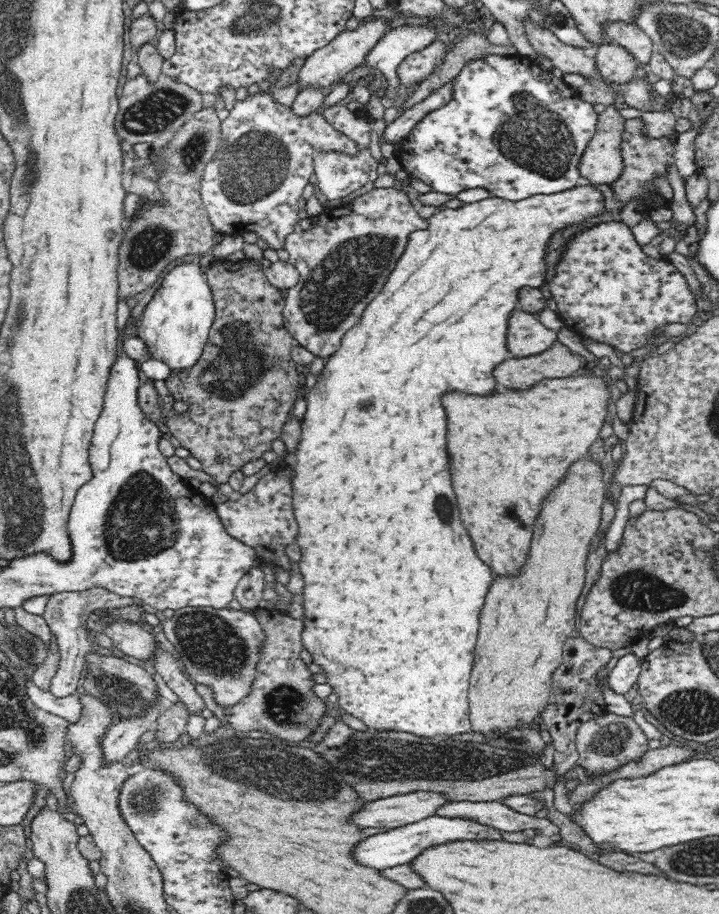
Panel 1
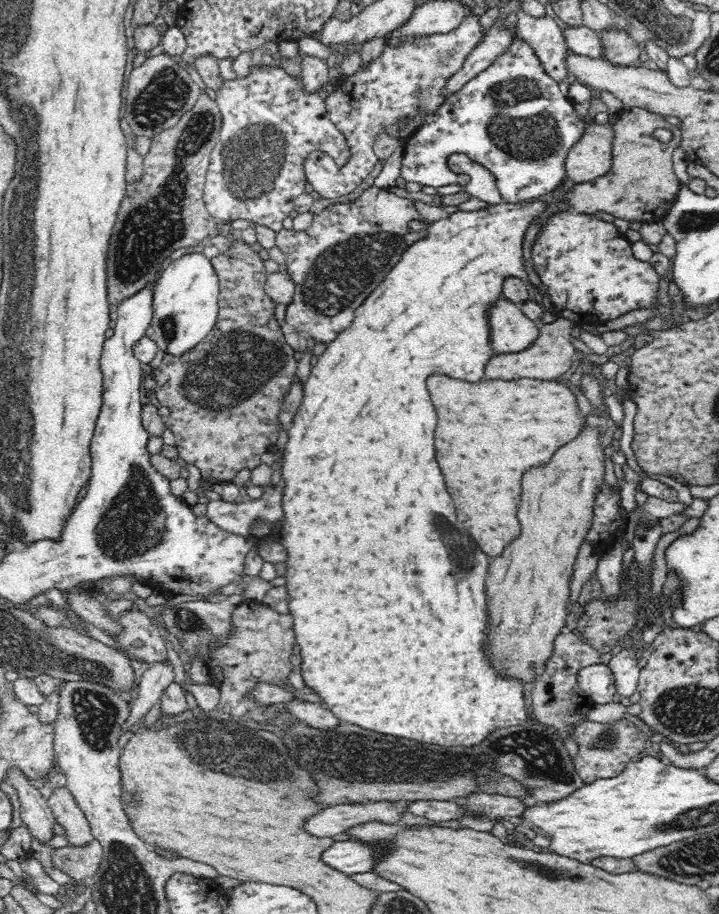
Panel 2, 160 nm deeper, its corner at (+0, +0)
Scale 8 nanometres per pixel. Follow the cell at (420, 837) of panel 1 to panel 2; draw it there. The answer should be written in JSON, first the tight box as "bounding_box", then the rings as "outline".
{"bounding_box":[320,841,376,875],"outline":[[[360,841],[335,842],[328,846],[323,854],[320,861],[324,862],[324,865],[347,875],[370,872],[372,866],[376,864],[374,847]]]}

